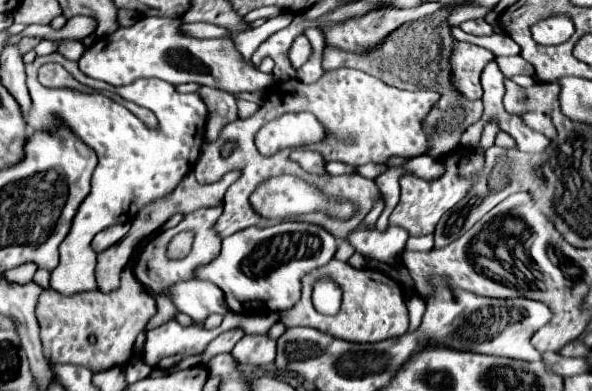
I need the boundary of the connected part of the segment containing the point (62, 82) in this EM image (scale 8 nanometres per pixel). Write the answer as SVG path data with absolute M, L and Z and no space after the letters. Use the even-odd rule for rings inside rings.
M47 63L39 69L39 81L45 85L45 87L55 87L55 89L75 89L75 91L81 91L81 89L87 89L83 87L81 83L77 83L61 65L57 63Z

